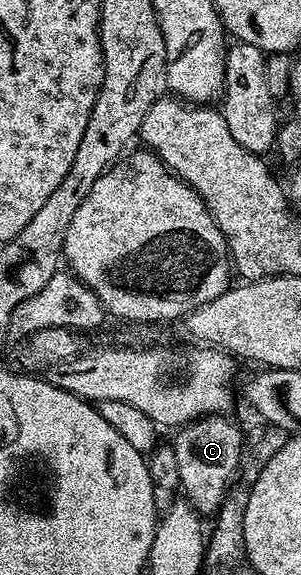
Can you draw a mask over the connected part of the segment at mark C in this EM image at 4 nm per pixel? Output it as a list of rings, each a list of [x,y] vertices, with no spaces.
[[[225,415],[199,417],[180,426],[171,438],[175,460],[179,466],[180,492],[198,513],[216,514],[229,490],[230,481],[240,461],[243,429]]]

